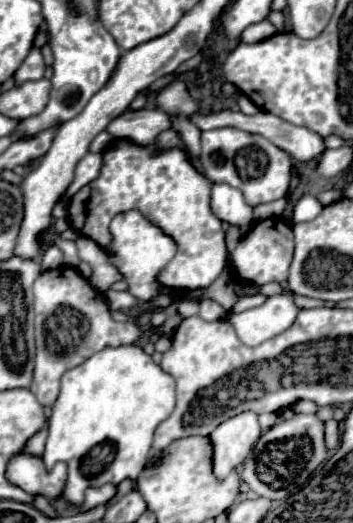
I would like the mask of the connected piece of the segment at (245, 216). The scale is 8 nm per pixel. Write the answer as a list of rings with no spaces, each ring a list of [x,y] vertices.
[[[215,183],[211,189],[211,211],[231,225],[249,225],[253,221],[253,207],[245,203],[243,193],[227,183]]]

